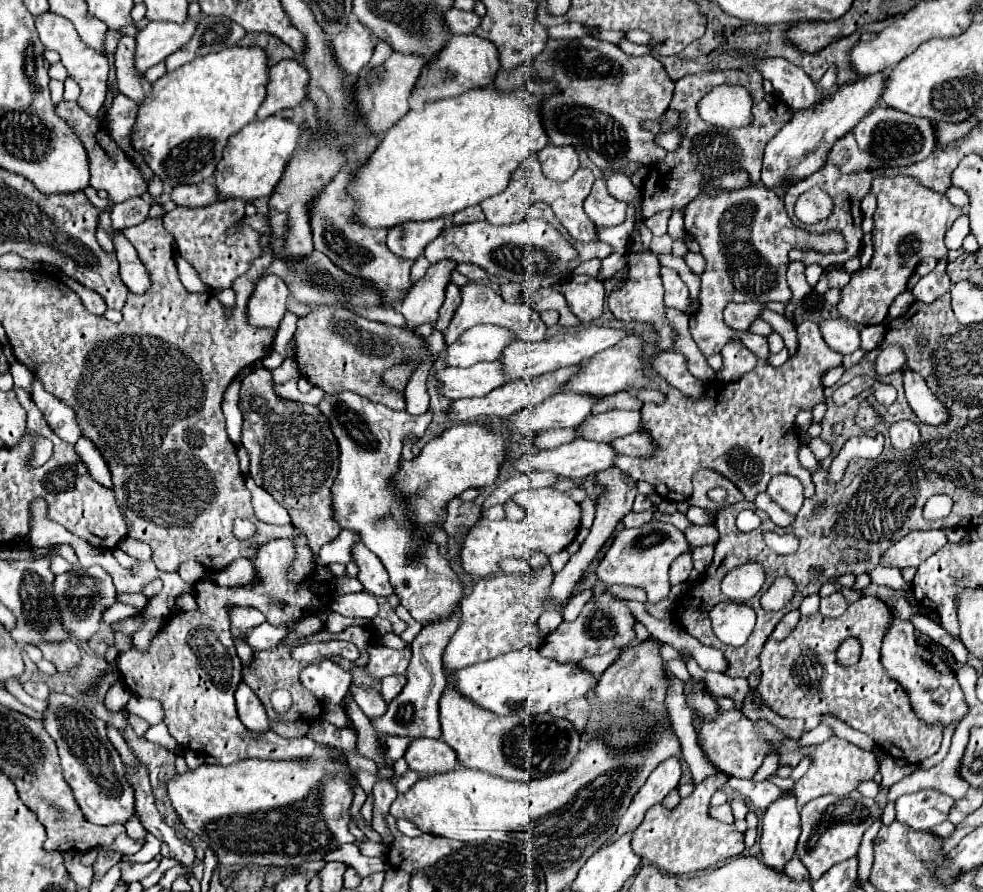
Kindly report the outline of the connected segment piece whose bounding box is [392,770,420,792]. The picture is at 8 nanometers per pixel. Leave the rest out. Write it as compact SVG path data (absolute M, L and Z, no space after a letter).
M408 770L402 778L398 778L398 776L392 778L392 782L394 782L396 788L398 788L398 792L406 792L416 780L420 780L420 774L416 774L416 772L412 772L412 770Z

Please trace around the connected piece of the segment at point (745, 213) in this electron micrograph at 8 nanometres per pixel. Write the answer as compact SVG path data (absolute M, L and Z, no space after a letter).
M742 188L724 192L720 196L708 198L700 196L690 202L684 210L684 228L690 232L700 244L700 252L706 260L706 270L700 276L702 292L700 292L700 308L689 318L689 331L692 339L698 344L704 356L720 354L722 348L731 338L738 338L757 358L767 361L768 340L766 336L752 332L736 332L726 325L723 311L732 298L744 298L744 282L756 282L754 290L750 286L748 296L752 292L756 298L792 298L786 268L788 268L788 252L792 248L806 248L820 254L842 252L846 248L846 240L842 232L806 232L802 228L794 228L790 222L784 202L774 196L768 188Z

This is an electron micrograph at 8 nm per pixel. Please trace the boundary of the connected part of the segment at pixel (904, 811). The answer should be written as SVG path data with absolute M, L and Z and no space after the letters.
M920 790L896 800L896 820L914 830L928 830L948 818L954 800L934 790Z

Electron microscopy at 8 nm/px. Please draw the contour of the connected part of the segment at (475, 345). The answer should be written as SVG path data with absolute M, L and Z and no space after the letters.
M492 324L474 326L448 346L446 366L472 366L482 360L498 360L512 340L514 336L506 328Z

